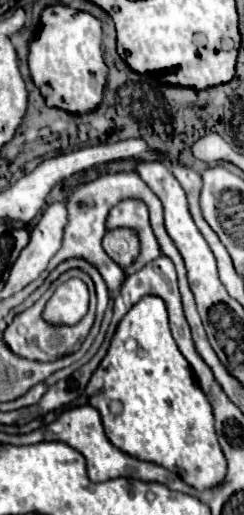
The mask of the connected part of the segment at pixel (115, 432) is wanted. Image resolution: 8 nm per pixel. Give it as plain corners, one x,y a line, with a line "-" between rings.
148,295
140,299
128,315
120,321
110,349
102,359
100,367
94,373
94,379
88,385
90,405
96,407
102,415
104,431
114,447
120,451
148,463
156,463
166,467
168,471
178,473
188,485
194,489
210,489
224,481
226,477
226,459
220,449
216,431
214,431
214,417
212,407
208,403
206,393
200,389
190,363
180,355
170,327
168,327
168,313
166,303
160,297

